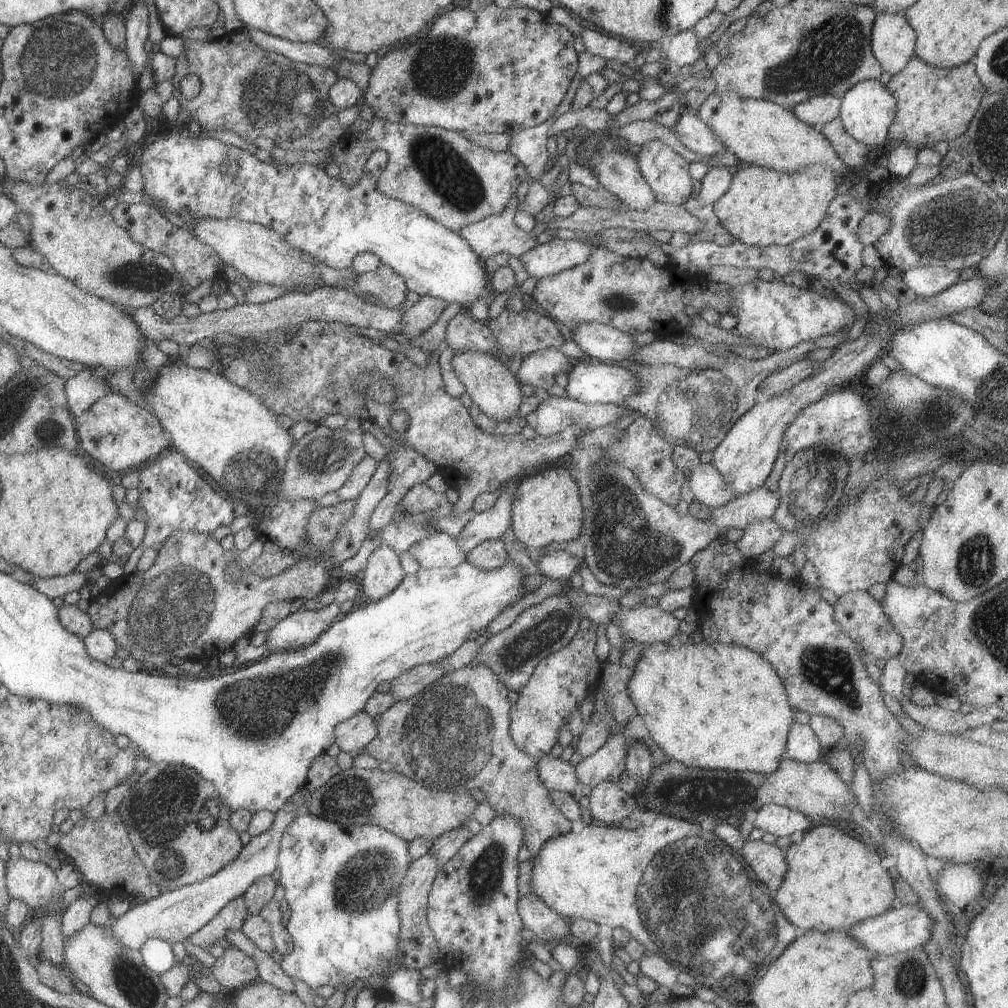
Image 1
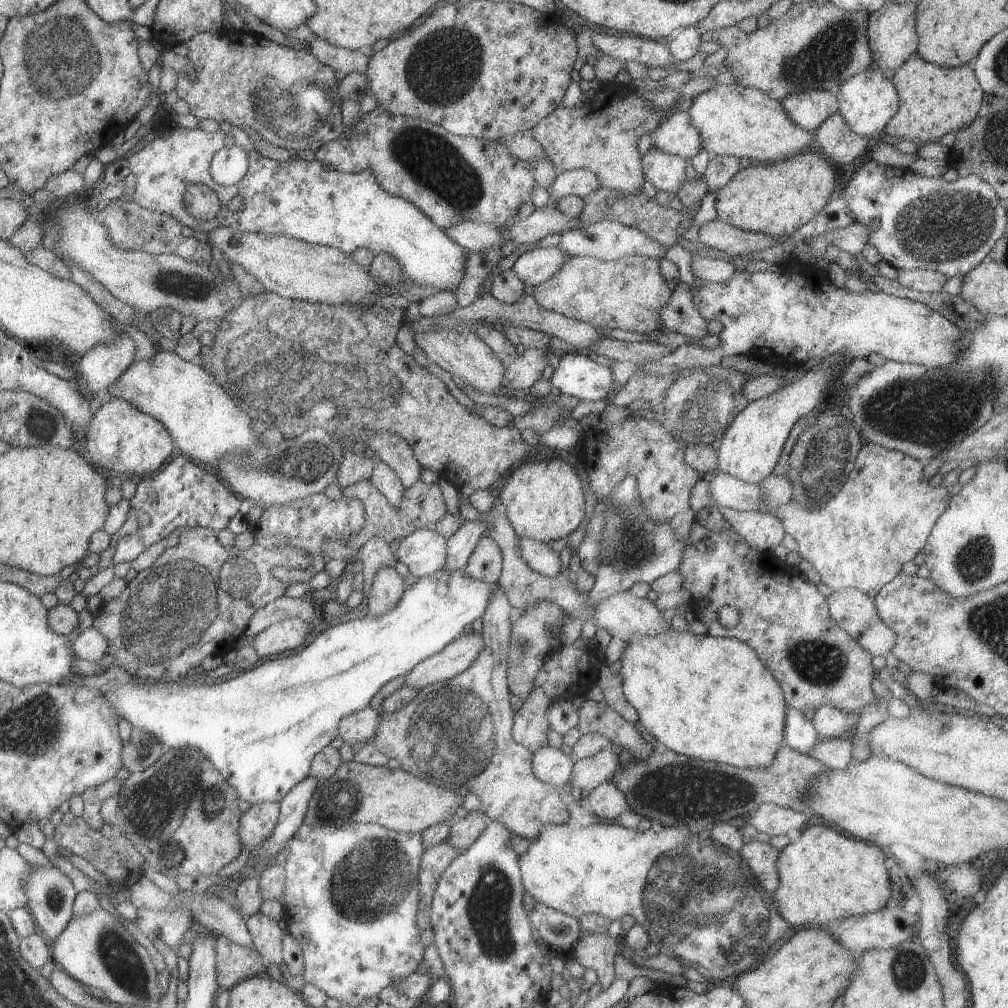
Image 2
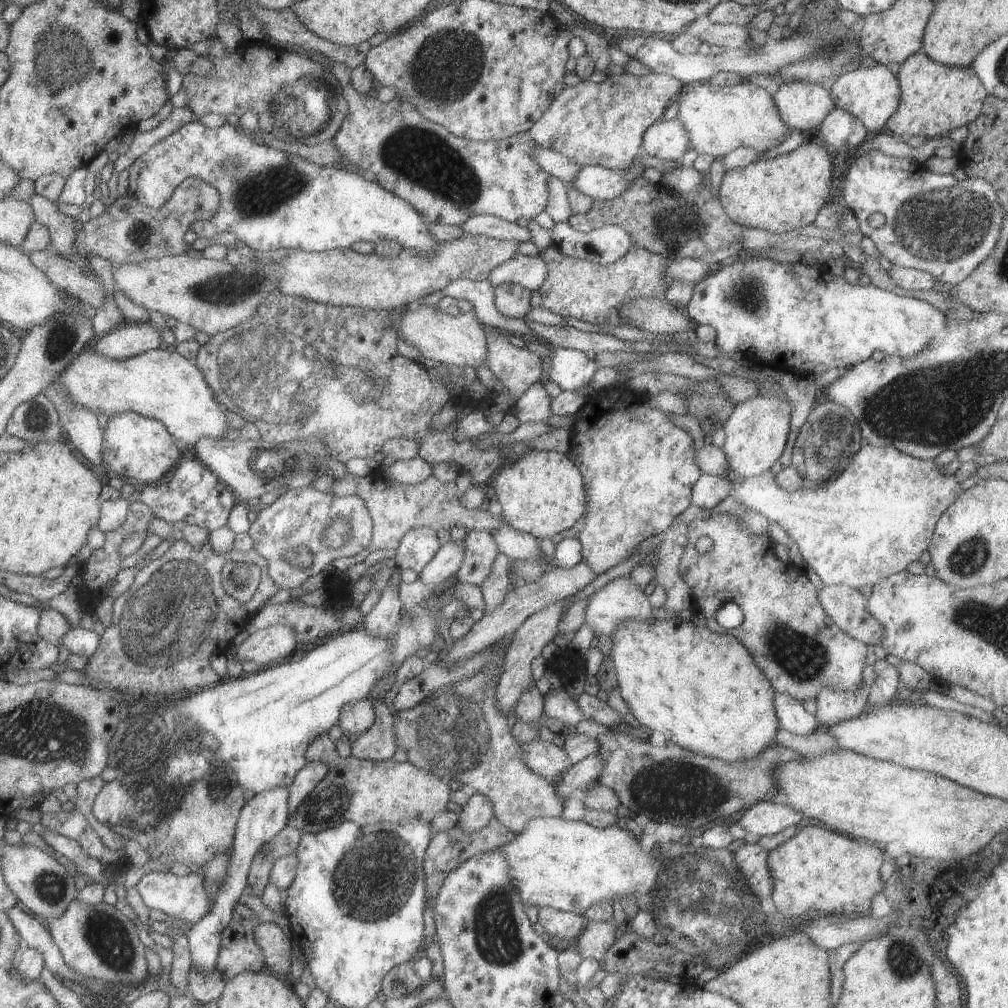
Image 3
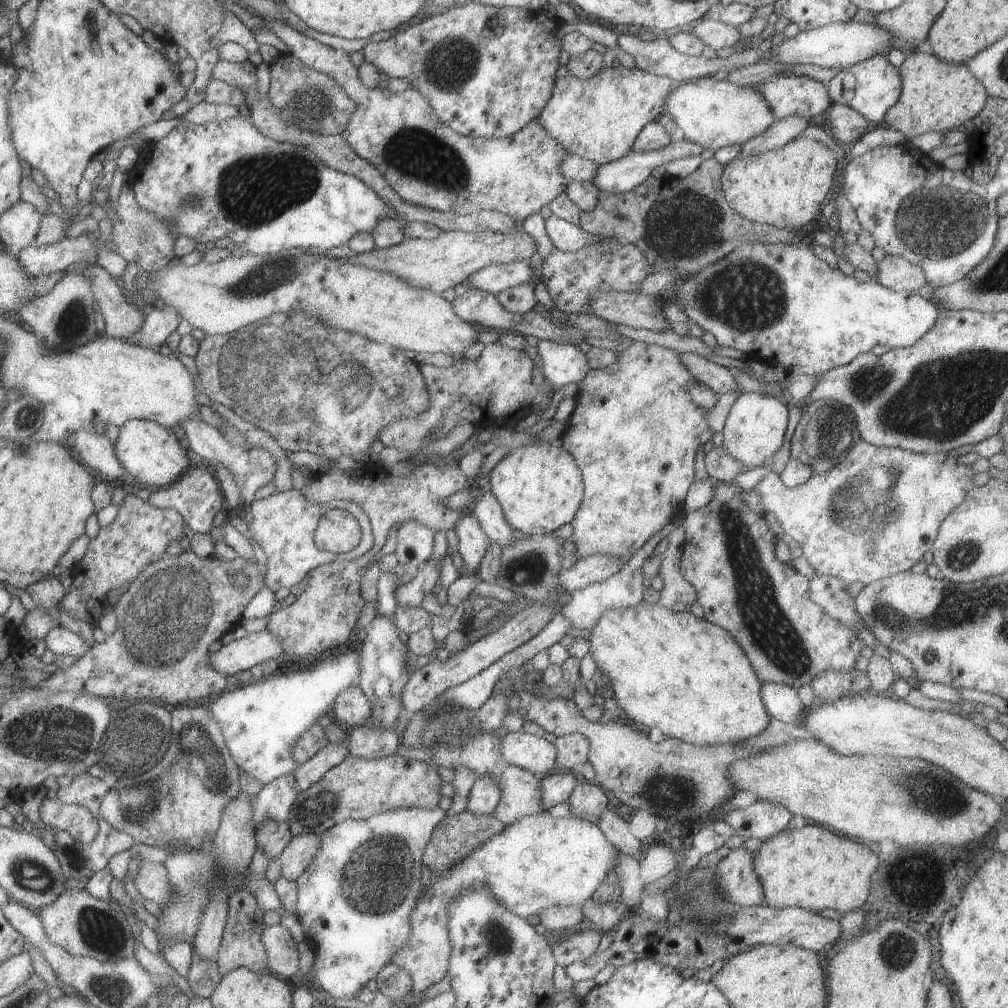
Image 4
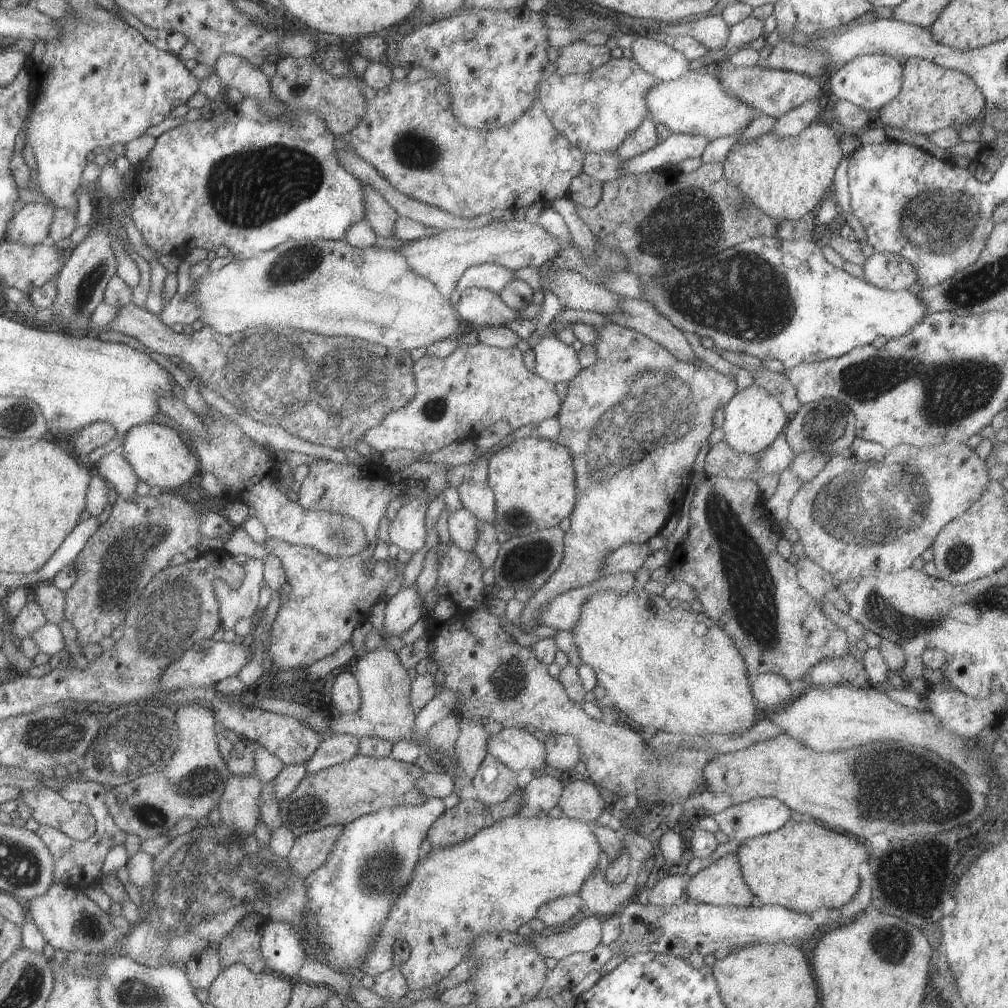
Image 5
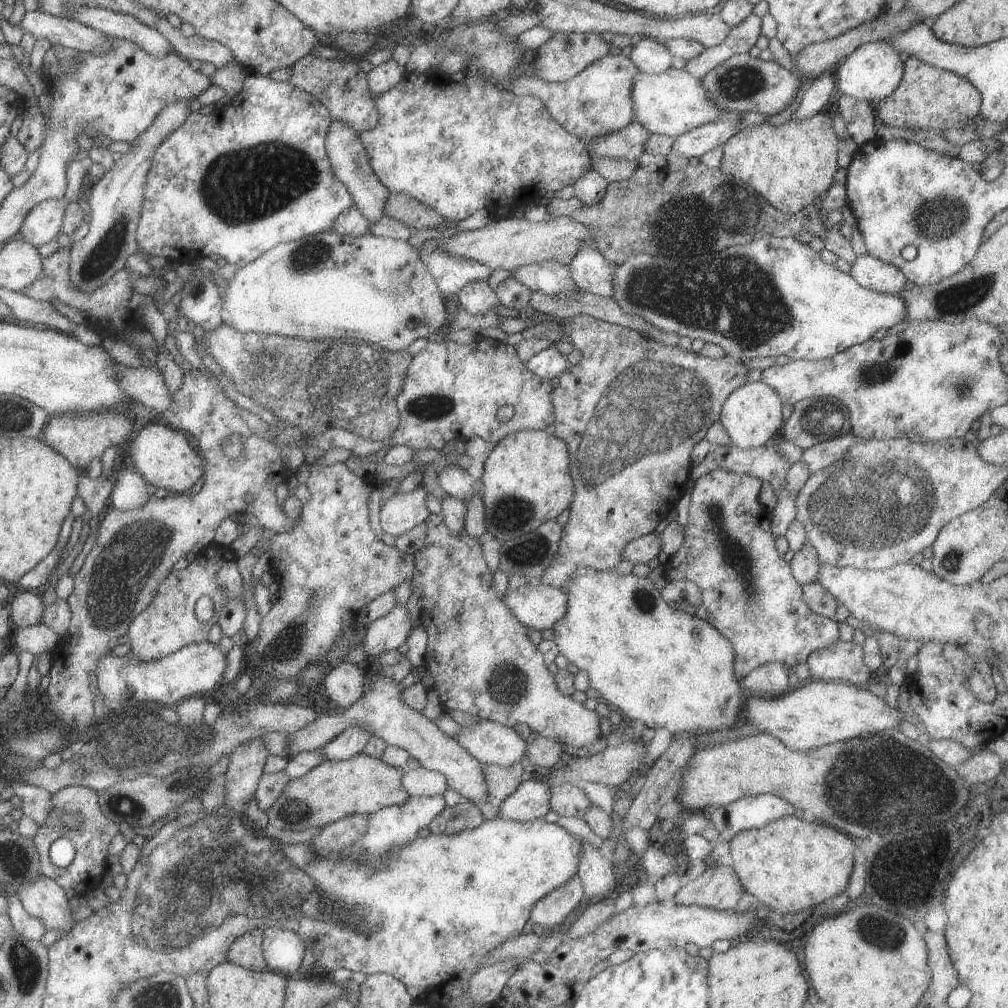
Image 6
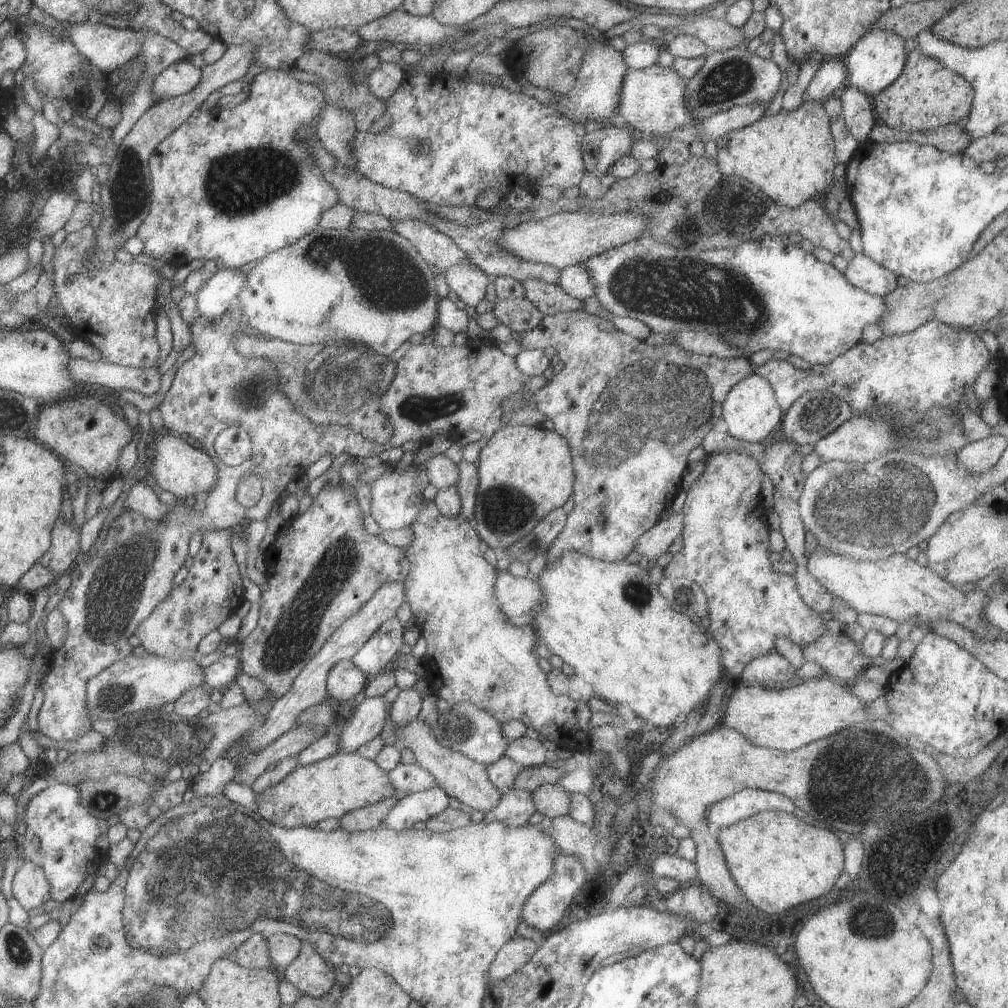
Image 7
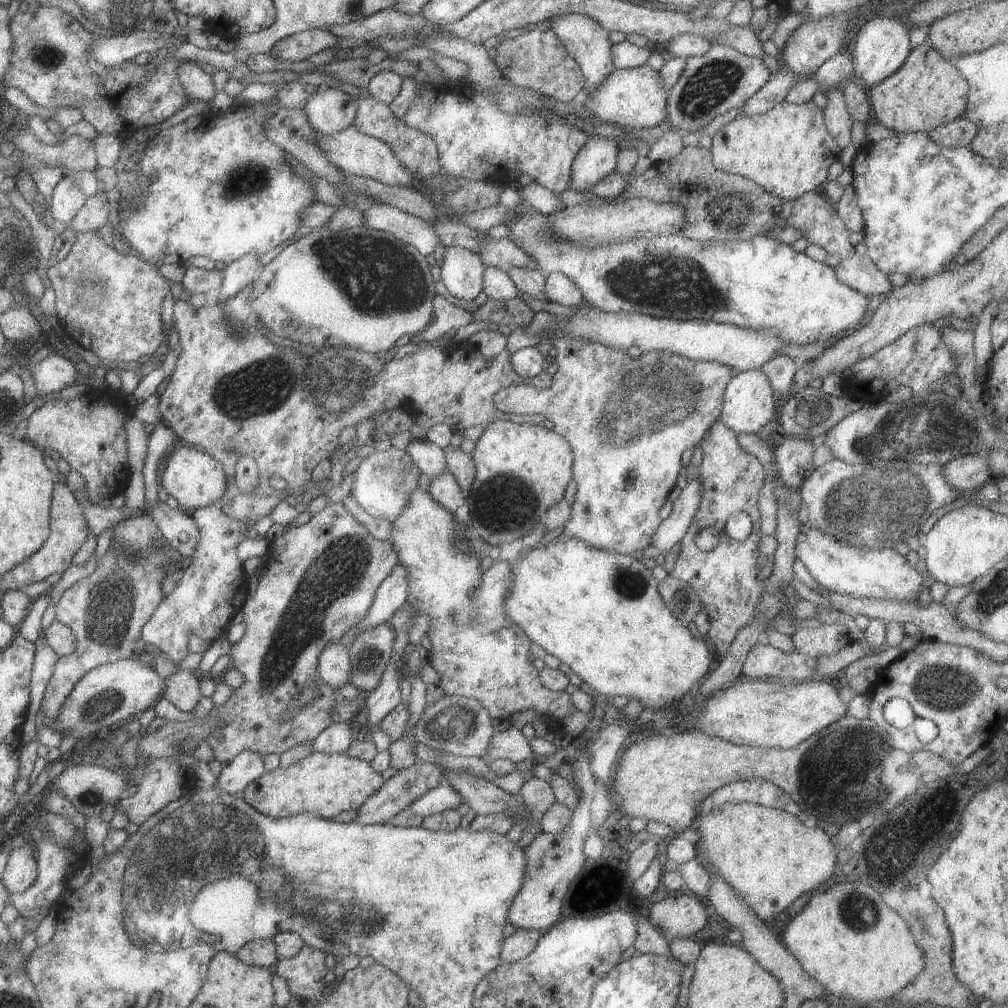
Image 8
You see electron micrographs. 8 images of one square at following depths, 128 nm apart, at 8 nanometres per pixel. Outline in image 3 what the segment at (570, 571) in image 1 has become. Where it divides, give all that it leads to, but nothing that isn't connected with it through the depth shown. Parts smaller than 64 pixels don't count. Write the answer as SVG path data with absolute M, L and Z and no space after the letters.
M503 522L491 533L499 553L505 554L509 560L520 559L526 562L538 562L542 558L539 540L529 534L515 531Z

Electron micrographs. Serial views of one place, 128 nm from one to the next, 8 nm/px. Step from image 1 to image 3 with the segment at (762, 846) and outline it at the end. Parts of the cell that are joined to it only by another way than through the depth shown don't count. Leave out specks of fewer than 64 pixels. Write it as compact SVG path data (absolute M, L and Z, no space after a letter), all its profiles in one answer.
M745 843L732 854L739 874L745 878L759 902L772 896L773 884L766 864L768 852L757 843Z

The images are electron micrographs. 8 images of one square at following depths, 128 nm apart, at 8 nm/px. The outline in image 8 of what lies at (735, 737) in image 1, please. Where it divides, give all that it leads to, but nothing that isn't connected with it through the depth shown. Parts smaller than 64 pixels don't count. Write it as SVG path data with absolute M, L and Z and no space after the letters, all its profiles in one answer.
M556 538L549 542L546 546L540 548L536 548L535 546L524 556L524 558L521 558L519 560L516 558L513 562L510 563L510 569L512 570L512 584L510 585L510 594L508 595L508 598L504 601L504 612L505 615L509 618L509 621L514 625L519 625L520 628L523 630L523 633L527 636L527 638L529 638L529 640L531 640L531 643L539 645L543 650L545 650L546 653L551 654L553 657L556 657L561 663L567 665L569 669L571 669L571 672L577 675L582 682L587 683L587 685L589 685L591 689L598 693L599 697L601 696L602 698L608 700L615 696L624 696L628 700L635 698L635 700L639 702L643 709L651 708L653 712L661 710L661 708L665 706L669 707L669 704L671 704L671 702L677 702L677 700L681 700L681 698L683 698L683 702L681 702L681 704L677 704L677 706L682 706L684 702L688 700L689 696L695 691L695 688L697 688L697 684L699 684L704 676L709 673L716 664L716 655L713 652L712 648L707 644L704 637L702 637L701 639L697 639L691 636L686 626L683 625L677 618L675 618L675 616L673 616L673 614L667 609L667 606L665 606L665 604L663 603L659 592L656 590L657 584L655 584L653 574L651 574L650 570L647 570L647 568L645 568L642 560L637 561L629 555L607 553L601 550L596 550L592 547L589 547L588 545L585 545L582 541L579 541L578 539L563 540L561 538Z

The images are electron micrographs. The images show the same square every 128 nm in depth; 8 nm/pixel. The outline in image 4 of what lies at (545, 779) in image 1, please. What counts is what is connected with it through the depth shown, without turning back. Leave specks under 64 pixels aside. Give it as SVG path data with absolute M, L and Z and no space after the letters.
M509 731L500 738L500 742L503 760L534 776L543 778L546 772L556 766L557 750L543 737Z

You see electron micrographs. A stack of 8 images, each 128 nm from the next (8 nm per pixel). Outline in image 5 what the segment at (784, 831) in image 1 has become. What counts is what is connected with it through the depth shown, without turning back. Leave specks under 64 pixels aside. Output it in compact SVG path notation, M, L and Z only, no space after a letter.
M758 797L711 816L729 841L747 841L784 826L794 813L772 797Z

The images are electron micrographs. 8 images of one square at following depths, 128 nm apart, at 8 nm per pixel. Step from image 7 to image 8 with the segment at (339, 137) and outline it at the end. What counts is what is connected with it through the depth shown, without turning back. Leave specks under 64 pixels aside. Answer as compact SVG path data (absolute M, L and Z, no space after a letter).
M334 86L316 88L316 92L308 99L305 107L301 109L309 125L319 135L333 135L345 128L351 127L356 114L356 100Z

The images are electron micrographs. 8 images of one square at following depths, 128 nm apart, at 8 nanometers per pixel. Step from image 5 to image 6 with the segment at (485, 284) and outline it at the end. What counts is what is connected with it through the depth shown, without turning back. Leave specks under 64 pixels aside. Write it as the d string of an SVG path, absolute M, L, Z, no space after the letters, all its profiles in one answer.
M439 239L426 241L418 249L435 285L444 297L455 297L465 284L487 281L491 270L479 262L441 253Z

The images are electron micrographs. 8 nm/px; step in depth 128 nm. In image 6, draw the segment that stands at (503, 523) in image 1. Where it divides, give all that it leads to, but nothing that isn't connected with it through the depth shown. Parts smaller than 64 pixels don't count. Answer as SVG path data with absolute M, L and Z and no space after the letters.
M399 603L388 614L373 620L368 624L363 637L366 653L363 665L371 662L381 652L397 649L409 637L411 630L409 612Z

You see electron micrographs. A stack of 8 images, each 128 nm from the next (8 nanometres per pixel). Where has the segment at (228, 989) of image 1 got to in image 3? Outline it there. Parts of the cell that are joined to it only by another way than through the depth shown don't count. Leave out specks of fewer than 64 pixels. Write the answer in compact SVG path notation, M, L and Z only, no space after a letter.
M238 900L234 903L231 919L220 935L220 948L215 970L225 984L237 974L265 970L261 950L252 936L256 914Z

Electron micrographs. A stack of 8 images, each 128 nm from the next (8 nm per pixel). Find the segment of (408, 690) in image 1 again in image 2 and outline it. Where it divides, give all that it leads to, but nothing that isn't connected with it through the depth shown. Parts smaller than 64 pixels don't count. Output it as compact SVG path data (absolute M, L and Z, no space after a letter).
M473 630L470 634L461 634L437 654L415 664L404 675L404 684L413 690L419 690L433 682L450 679L467 670L481 650L485 650L482 632Z

